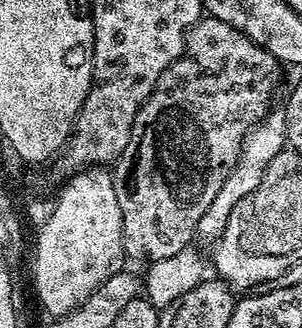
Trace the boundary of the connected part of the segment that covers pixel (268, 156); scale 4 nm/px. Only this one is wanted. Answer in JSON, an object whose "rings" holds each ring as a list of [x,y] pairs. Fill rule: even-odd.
{"rings":[[[274,108],[250,130],[248,136],[242,142],[240,156],[233,166],[232,172],[224,180],[224,185],[216,194],[212,204],[208,206],[208,211],[204,212],[197,224],[196,234],[199,239],[211,238],[217,240],[221,238],[224,228],[227,227],[228,216],[231,215],[232,208],[235,204],[246,195],[253,194],[263,179],[264,172],[267,170],[268,164],[276,155],[285,147],[286,141],[286,113],[283,109]]]}

